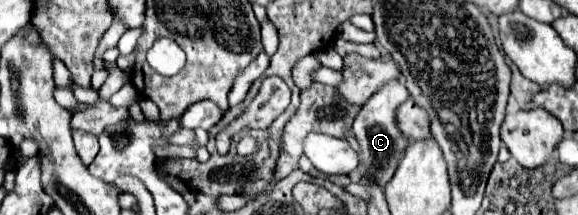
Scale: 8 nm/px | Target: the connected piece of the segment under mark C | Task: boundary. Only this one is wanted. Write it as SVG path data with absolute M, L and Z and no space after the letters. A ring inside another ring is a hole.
M398 80L394 84L386 84L386 88L382 88L382 92L376 92L360 110L360 114L354 120L354 136L358 140L360 146L360 154L362 154L362 170L364 170L364 178L374 182L374 184L388 184L390 178L394 176L400 158L404 156L410 138L402 136L398 124L396 124L396 108L408 100L408 90L404 84L400 84Z

